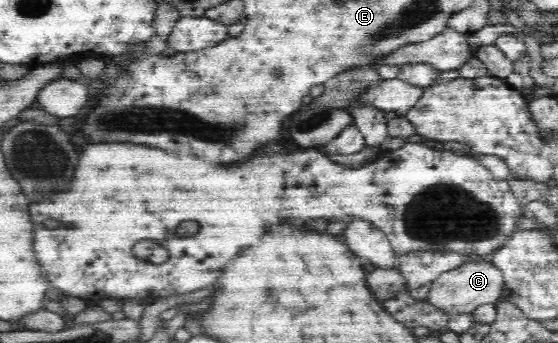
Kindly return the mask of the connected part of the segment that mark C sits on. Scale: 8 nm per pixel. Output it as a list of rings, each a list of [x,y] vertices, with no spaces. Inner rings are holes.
[[[484,256],[481,259],[467,261],[457,269],[441,273],[431,282],[431,288],[425,301],[442,308],[446,311],[447,318],[451,319],[458,314],[471,314],[479,305],[495,304],[498,297],[502,295],[504,287],[505,280],[502,270],[491,262],[490,257]]]

